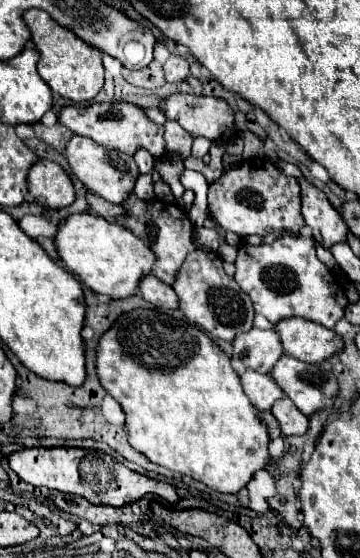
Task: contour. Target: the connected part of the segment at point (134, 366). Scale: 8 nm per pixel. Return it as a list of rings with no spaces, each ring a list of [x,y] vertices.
[[[157,309],[123,313],[107,335],[103,335],[103,341],[99,341],[97,373],[105,391],[121,403],[127,415],[129,443],[149,461],[203,481],[219,493],[241,491],[255,471],[265,469],[271,461],[267,425],[243,393],[241,379],[231,367],[229,355],[189,321]]]

